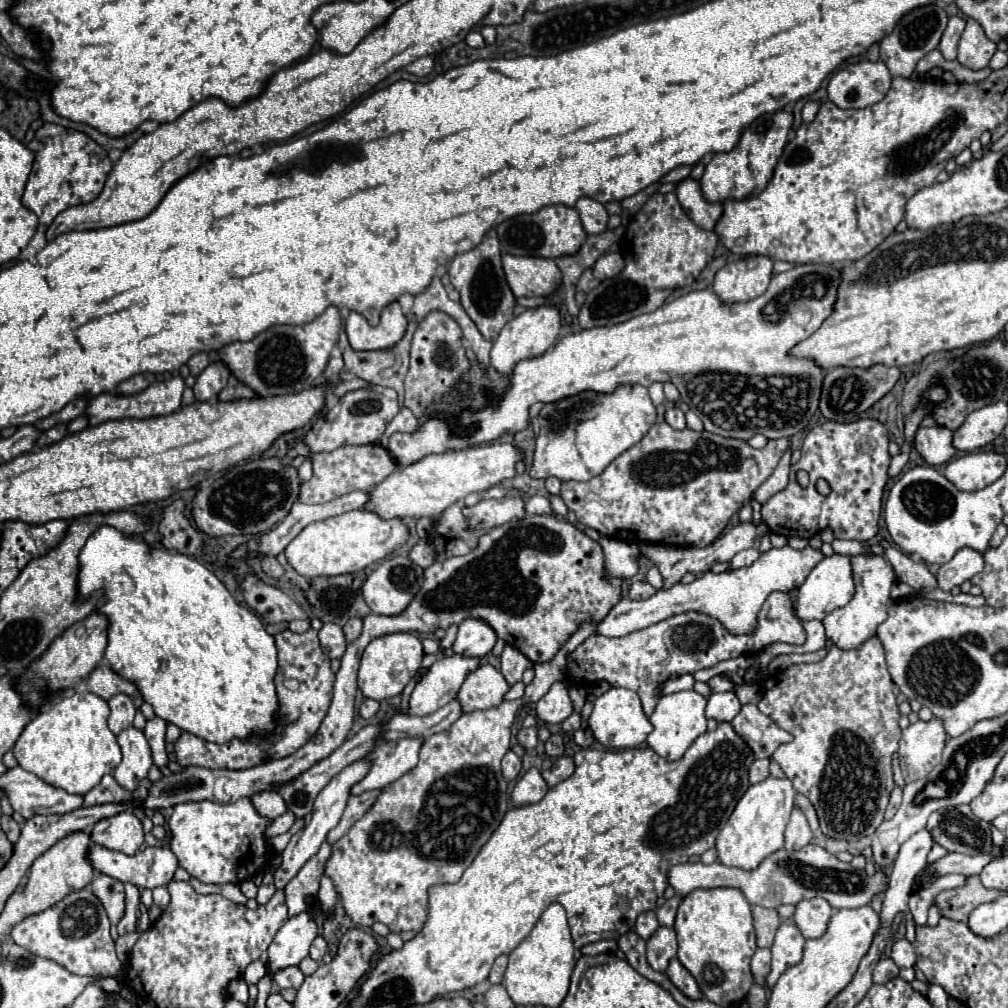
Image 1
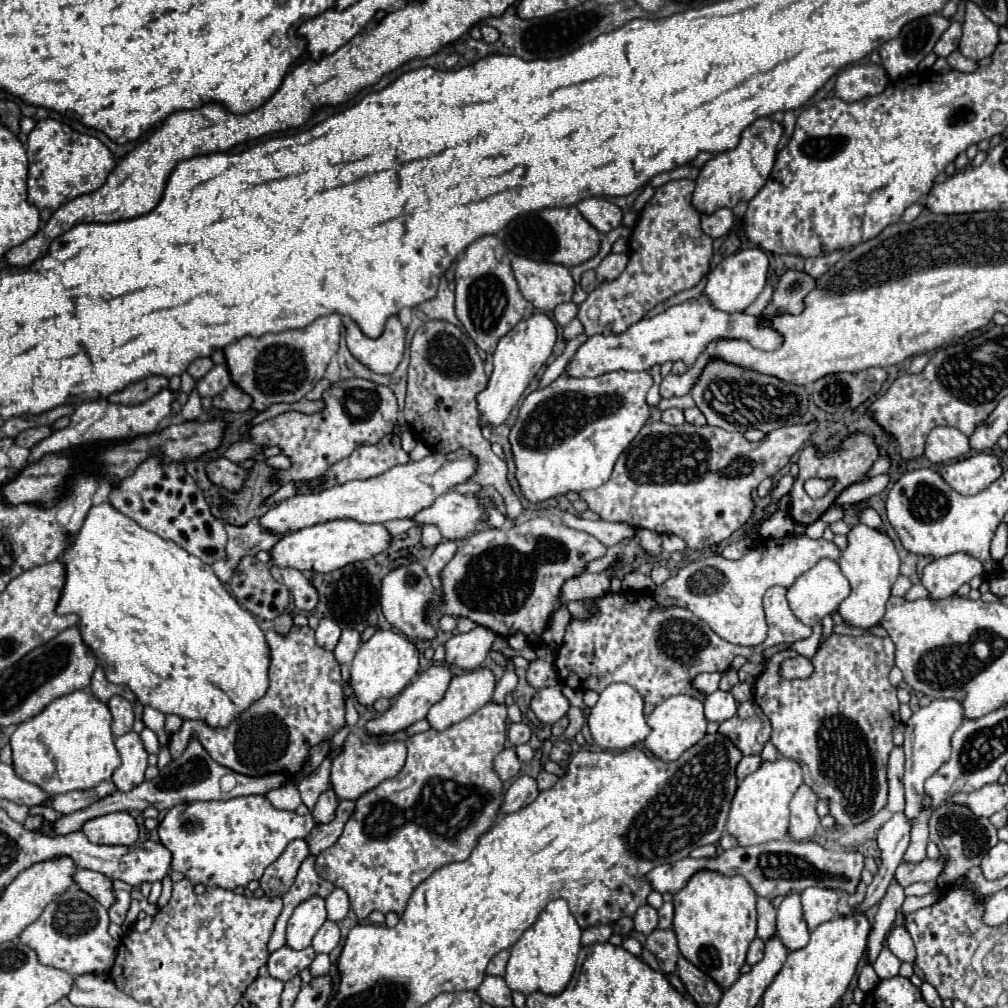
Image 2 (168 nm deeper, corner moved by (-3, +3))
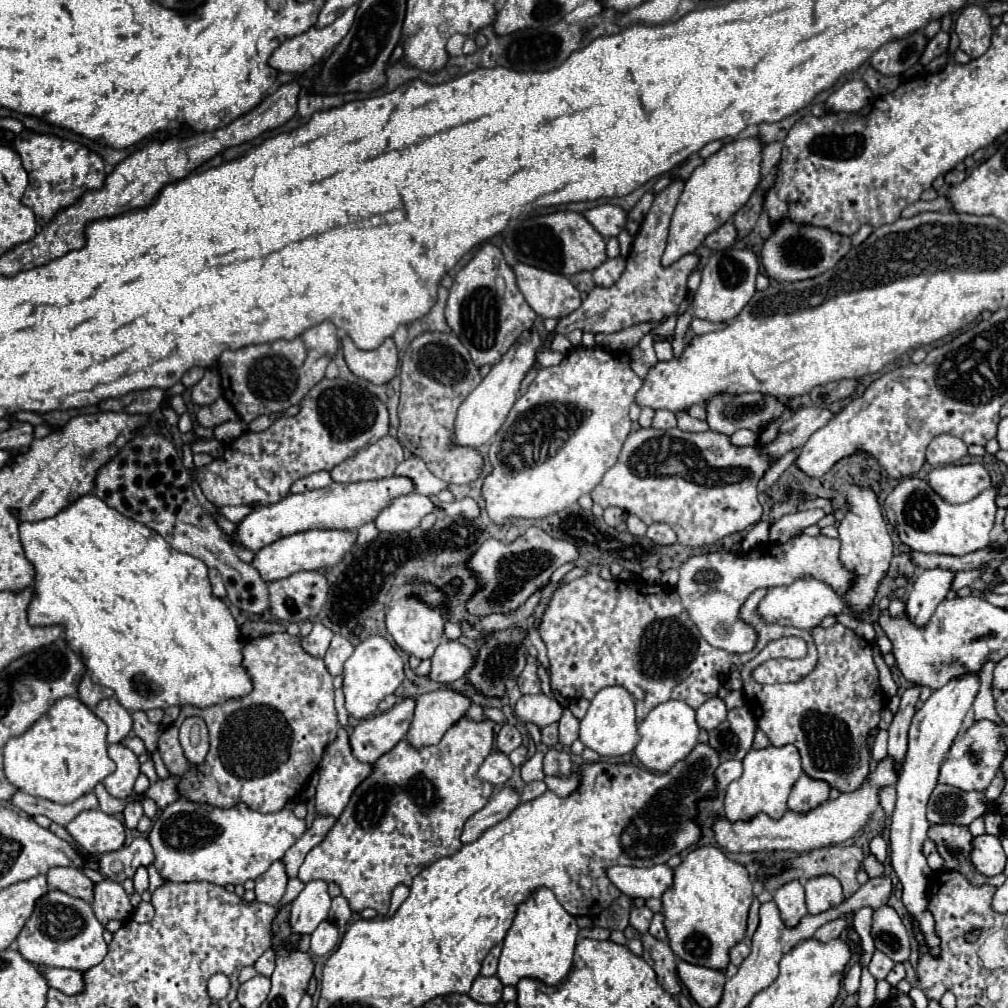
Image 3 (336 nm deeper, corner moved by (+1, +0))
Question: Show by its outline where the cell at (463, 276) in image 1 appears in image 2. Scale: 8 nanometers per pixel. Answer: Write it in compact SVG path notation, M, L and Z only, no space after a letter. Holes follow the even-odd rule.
M495 235L477 239L465 249L461 259L457 261L455 271L455 315L463 323L465 333L473 339L477 349L485 351L487 355L495 351L503 335L507 335L519 321L535 313L535 307L521 295L517 287L509 259L496 256L497 245L506 246Z

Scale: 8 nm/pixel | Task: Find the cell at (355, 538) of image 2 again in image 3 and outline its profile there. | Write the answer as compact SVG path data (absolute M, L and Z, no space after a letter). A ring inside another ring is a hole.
M305 530L279 538L277 542L261 548L253 560L253 566L259 570L265 582L273 582L287 578L299 570L331 568L339 564L347 554L351 554L355 546L357 546L357 532L351 530Z

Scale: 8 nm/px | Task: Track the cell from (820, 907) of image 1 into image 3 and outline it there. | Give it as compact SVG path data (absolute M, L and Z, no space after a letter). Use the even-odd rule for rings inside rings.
M833 876L811 878L805 884L805 902L809 914L821 914L831 908L837 908L843 902L841 884Z

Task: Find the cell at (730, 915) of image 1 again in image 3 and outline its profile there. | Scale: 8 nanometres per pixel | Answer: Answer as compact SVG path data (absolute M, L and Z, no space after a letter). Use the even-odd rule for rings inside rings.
M699 846L675 868L673 886L661 900L671 950L681 960L695 966L725 972L729 950L745 936L747 914L753 900L751 880L745 866L731 862L713 846Z

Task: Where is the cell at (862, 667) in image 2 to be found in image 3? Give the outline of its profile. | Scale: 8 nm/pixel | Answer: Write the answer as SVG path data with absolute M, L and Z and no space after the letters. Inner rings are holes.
M835 624L831 628L817 626L813 628L813 638L819 652L819 662L807 678L795 684L759 684L751 676L751 672L757 668L757 662L751 660L741 668L743 692L745 698L749 698L749 708L757 720L757 726L767 734L773 746L793 744L801 754L803 772L809 778L823 780L841 794L849 794L859 790L871 772L871 748L867 746L867 738L871 730L879 726L879 716L887 706L887 698L879 686L879 672L873 664L871 644L865 638L859 638L843 624Z

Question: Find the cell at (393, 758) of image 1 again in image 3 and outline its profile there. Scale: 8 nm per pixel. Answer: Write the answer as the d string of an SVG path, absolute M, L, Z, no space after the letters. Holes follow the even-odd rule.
M339 728L337 738L327 746L321 766L319 766L319 786L317 786L317 794L315 794L315 808L319 814L331 814L331 816L339 816L343 812L343 808L347 806L353 790L373 772L373 764L365 764L359 762L353 756L353 750L349 746L349 734L345 728Z

